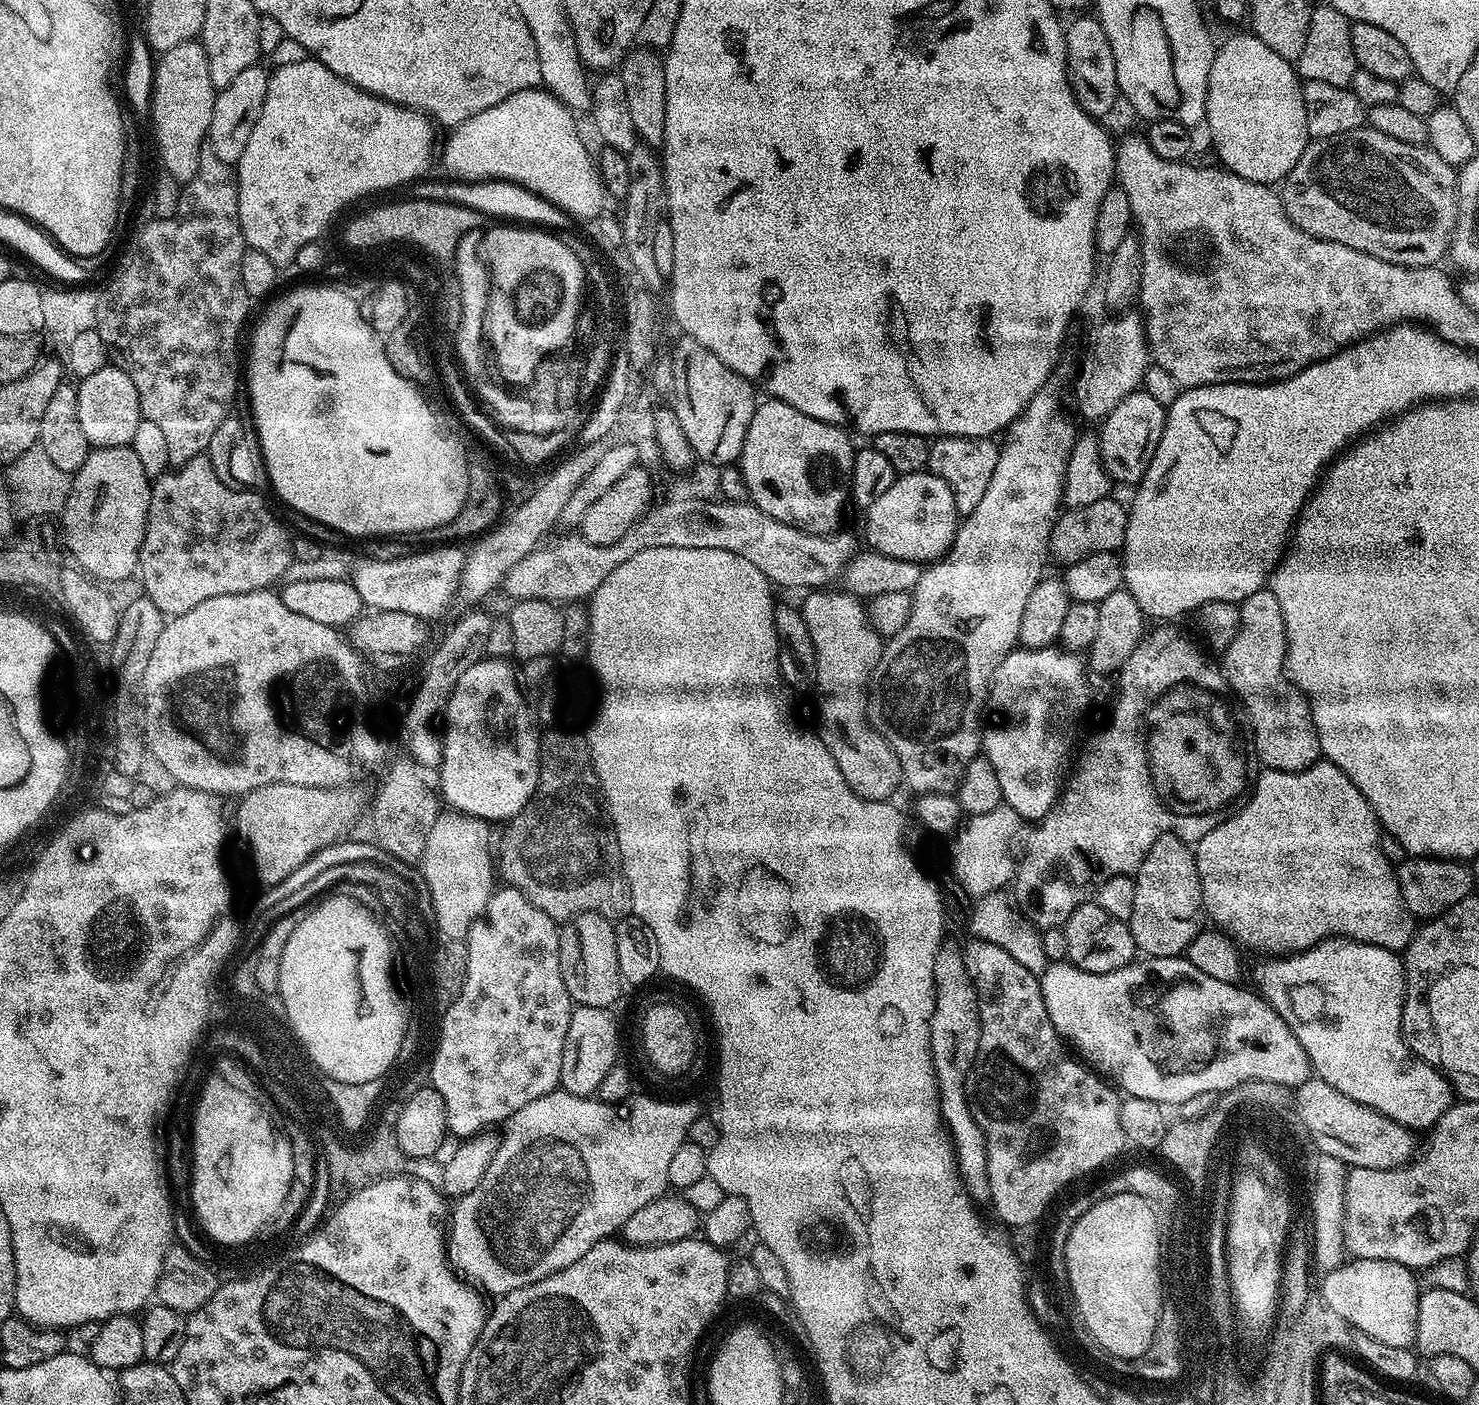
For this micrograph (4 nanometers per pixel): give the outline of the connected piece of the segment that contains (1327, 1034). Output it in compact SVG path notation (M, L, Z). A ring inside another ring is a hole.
M1329 938L1321 940L1313 945L1312 948L1305 948L1301 952L1293 952L1281 955L1279 958L1268 959L1270 960L1261 966L1260 973L1256 976L1257 982L1260 983L1260 988L1258 987L1259 995L1263 997L1265 1003L1271 1005L1273 1011L1283 1018L1286 1026L1296 1036L1302 1050L1308 1056L1311 1071L1319 1079L1330 1082L1330 1086L1334 1086L1334 1090L1342 1090L1342 1094L1346 1094L1346 1098L1354 1098L1354 1102L1362 1102L1382 1114L1386 1114L1386 1118L1398 1122L1404 1128L1413 1130L1424 1128L1423 1130L1428 1130L1431 1129L1433 1124L1438 1122L1438 1118L1442 1118L1444 1111L1454 1102L1452 1088L1448 1085L1449 1077L1443 1071L1433 1068L1431 1064L1427 1064L1425 1060L1416 1059L1409 1052L1408 1045L1404 1043L1404 1038L1400 1034L1400 1011L1404 999L1404 965L1397 953L1373 944L1337 942L1335 939Z

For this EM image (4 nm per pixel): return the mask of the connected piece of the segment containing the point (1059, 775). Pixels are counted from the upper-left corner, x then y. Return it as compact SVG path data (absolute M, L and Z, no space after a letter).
M1017 646L1012 649L1010 655L1002 658L1002 662L994 670L992 679L988 686L988 699L986 701L986 720L988 716L988 729L982 732L982 754L994 766L994 774L998 774L998 786L1003 803L1019 814L1021 821L1039 822L1045 814L1055 806L1056 801L1066 784L1066 773L1070 768L1068 755L1072 752L1072 743L1076 740L1076 731L1080 728L1080 719L1088 712L1088 703L1092 700L1092 688L1088 685L1089 669L1086 667L1086 660L1083 655L1069 650L1064 646L1049 646L1047 648L1025 648Z

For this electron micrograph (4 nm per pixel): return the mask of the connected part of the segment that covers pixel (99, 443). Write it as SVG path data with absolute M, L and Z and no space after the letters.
M109 366L90 374L90 378L79 381L76 388L78 394L78 422L82 422L82 431L86 433L92 448L123 448L131 445L134 429L142 419L138 390L134 390L134 382L130 382L130 374L121 368Z

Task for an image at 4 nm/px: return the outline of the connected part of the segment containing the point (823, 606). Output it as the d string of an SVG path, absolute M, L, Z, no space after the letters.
M812 590L807 593L804 604L799 605L802 618L806 622L806 630L810 630L810 638L816 651L816 674L814 683L820 691L820 728L818 735L826 750L830 750L830 758L838 762L838 770L842 770L842 778L858 794L867 800L893 799L896 787L901 787L902 773L900 763L892 747L878 734L878 730L868 720L868 681L878 666L882 651L882 637L872 626L865 605L857 597L847 591L828 592L832 590Z

